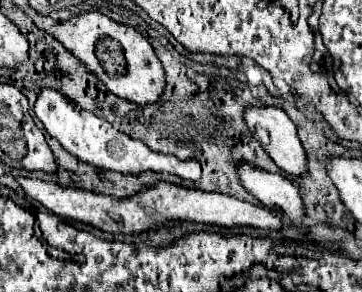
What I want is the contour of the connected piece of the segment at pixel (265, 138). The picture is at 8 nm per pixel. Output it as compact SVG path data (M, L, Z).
M264 106L264 108L250 108L246 110L246 124L250 126L252 134L258 138L258 142L262 144L262 148L266 150L266 154L276 162L276 166L294 176L294 178L300 178L308 172L308 166L306 166L306 150L298 138L298 132L296 132L296 126L294 122L288 118L288 114L282 110L282 108L274 108L274 106Z

